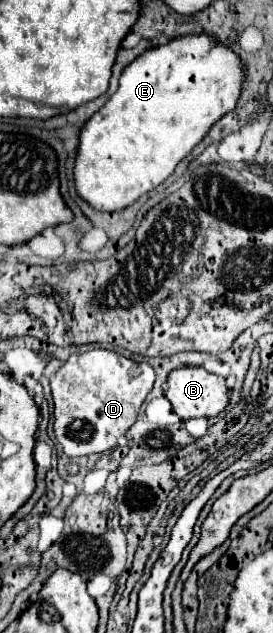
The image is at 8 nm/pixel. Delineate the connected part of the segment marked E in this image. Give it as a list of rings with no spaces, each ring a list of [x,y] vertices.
[[[186,35],[186,37],[180,37],[180,39],[174,39],[166,45],[160,45],[160,47],[152,47],[148,51],[144,51],[142,55],[138,55],[120,75],[120,87],[118,91],[108,99],[108,103],[96,111],[80,129],[80,143],[78,143],[78,149],[76,149],[76,159],[74,159],[74,185],[76,185],[76,193],[88,203],[92,205],[94,209],[98,211],[120,211],[128,205],[132,205],[138,197],[142,197],[144,193],[152,191],[154,187],[158,187],[160,183],[164,183],[174,167],[192,151],[192,147],[208,133],[210,125],[216,123],[220,117],[224,117],[228,111],[232,111],[238,103],[238,97],[240,97],[240,89],[242,89],[242,79],[244,79],[244,73],[242,73],[242,61],[238,59],[238,55],[228,49],[226,45],[220,45],[216,43],[212,37],[208,35]]]

